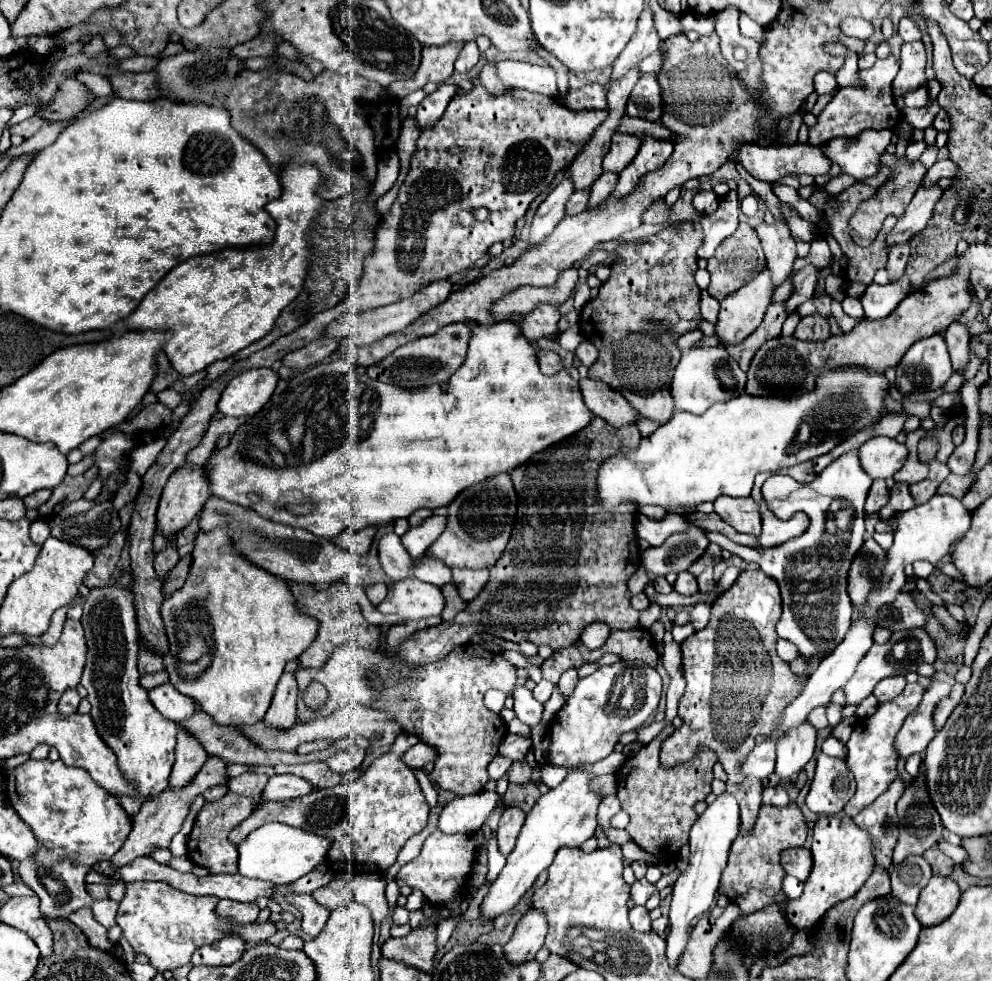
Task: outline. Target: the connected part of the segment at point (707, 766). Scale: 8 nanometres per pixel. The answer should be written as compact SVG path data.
M664 729L648 745L644 745L638 755L628 757L616 773L618 793L622 791L624 811L630 815L628 835L644 853L656 857L658 861L674 859L678 849L688 843L688 831L698 819L694 805L710 793L710 783L714 779L712 767L716 763L716 755L708 749L702 749L694 761L678 765L676 769L662 769L658 759L660 745L672 733L674 729Z

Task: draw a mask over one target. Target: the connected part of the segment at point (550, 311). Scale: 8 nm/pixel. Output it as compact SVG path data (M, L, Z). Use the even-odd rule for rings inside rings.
M540 303L530 313L522 315L516 325L524 333L526 339L542 339L558 331L558 319L560 319L560 307L552 303Z

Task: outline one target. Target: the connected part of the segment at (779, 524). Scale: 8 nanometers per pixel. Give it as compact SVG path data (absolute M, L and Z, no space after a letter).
M762 473L756 477L754 489L752 489L752 497L760 503L760 515L762 515L762 533L760 533L760 543L764 547L776 547L782 545L784 541L790 541L792 537L800 537L800 533L806 533L810 519L806 513L796 513L790 521L780 521L766 505L764 497L762 497L762 483L766 481L768 473Z

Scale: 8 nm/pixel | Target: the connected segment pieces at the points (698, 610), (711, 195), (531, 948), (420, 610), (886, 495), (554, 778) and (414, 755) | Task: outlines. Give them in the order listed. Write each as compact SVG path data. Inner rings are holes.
M698 603L698 605L694 605L694 609L692 609L692 625L696 627L696 629L702 629L706 623L708 623L708 619L710 619L710 605L708 603Z
M698 191L694 195L694 203L698 205L696 211L700 213L712 213L716 207L718 207L718 195L714 191Z
M530 909L516 925L512 939L504 945L504 953L514 963L524 963L536 957L548 933L548 919L542 909Z
M410 577L394 583L376 609L384 615L398 615L404 621L426 619L442 613L444 597L436 585Z
M876 479L870 487L870 493L868 493L868 499L866 499L866 513L872 515L872 513L878 513L890 499L890 491L884 483L884 479Z
M546 763L546 765L542 767L542 783L552 789L552 787L560 785L570 771L572 771L572 769L564 769L564 767L556 767L556 765Z
M416 743L412 749L408 749L402 757L402 761L410 767L410 769L420 769L426 763L432 763L436 759L436 751L434 747L426 745L426 743Z

